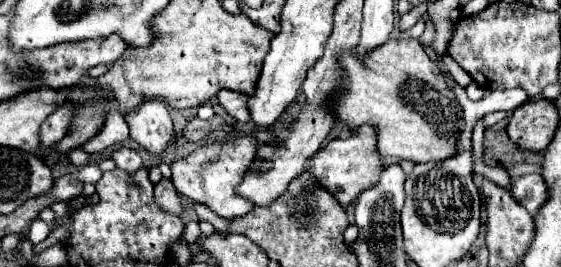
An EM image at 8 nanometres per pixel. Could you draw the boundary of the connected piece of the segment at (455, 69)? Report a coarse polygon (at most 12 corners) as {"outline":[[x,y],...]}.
{"outline":[[443,56],[443,64],[461,88],[471,84],[469,76],[451,56]]}

